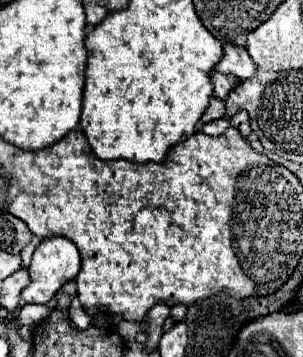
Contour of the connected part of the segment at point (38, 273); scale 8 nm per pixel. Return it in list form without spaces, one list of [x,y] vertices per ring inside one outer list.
[[[49,238],[37,246],[29,276],[31,284],[21,292],[27,304],[47,304],[69,280],[75,280],[81,270],[79,250],[71,240]]]

